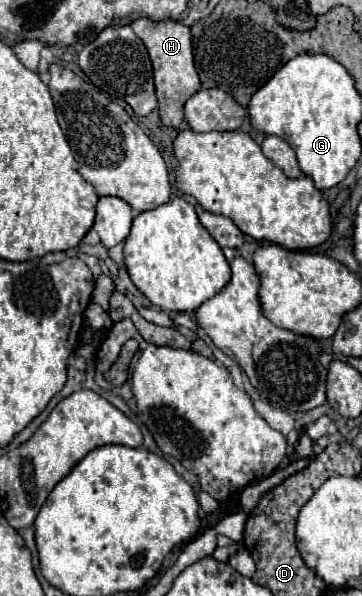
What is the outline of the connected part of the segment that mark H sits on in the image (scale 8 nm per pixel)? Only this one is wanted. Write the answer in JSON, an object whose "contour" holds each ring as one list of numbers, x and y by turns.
{"contour":[[148,17,136,19,132,23,134,33,144,41,152,67,154,67,154,83,156,83,156,95,158,95,158,111,160,119,166,127,178,129,184,113,182,105,186,99,200,89,200,79,194,67,194,55,192,55,192,33,190,27,182,21,164,19,164,21,152,21]]}

